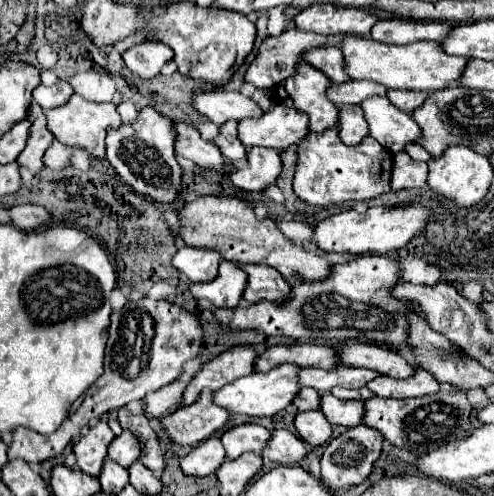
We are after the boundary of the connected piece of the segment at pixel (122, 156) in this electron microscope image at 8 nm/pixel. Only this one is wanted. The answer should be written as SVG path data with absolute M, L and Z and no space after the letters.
M145 107L135 123L123 125L107 135L107 161L117 175L129 183L139 195L157 203L173 203L181 193L181 167L175 159L175 127L161 113Z

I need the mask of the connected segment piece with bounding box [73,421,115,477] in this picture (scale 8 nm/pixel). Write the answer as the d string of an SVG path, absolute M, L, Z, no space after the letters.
M99 421L91 427L75 445L73 453L77 455L77 467L91 477L99 477L103 461L107 457L107 447L113 441L113 431L105 421Z

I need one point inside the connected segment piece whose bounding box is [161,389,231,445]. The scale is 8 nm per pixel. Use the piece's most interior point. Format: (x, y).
(189, 425)

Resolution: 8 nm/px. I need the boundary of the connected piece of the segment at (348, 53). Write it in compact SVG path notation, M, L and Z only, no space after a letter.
M345 37L341 43L345 55L345 69L351 79L369 79L377 81L389 89L405 89L405 91L439 91L457 83L467 67L467 57L447 55L441 49L439 41L417 41L407 45L387 45L365 37Z

